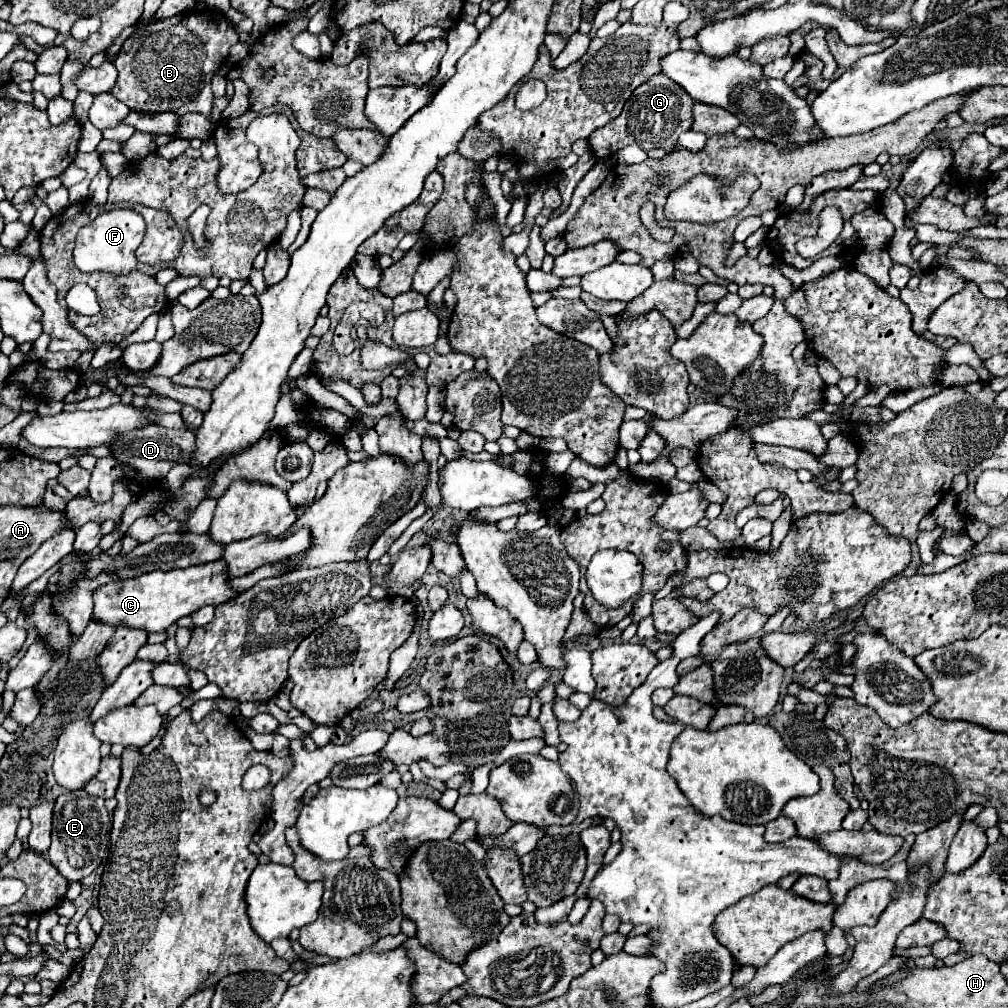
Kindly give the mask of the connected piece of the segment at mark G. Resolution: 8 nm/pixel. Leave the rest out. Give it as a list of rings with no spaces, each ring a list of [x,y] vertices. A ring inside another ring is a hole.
[[[656,74],[634,90],[618,118],[588,136],[592,152],[596,158],[608,158],[628,144],[638,144],[646,152],[652,148],[670,150],[678,142],[678,136],[692,128],[692,106],[694,100],[690,98],[690,94],[686,94],[682,86],[678,86],[664,74]]]

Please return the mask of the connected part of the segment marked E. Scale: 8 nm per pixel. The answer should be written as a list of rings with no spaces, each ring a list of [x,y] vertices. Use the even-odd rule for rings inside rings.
[[[86,790],[64,792],[54,804],[54,830],[52,846],[48,850],[48,860],[58,868],[66,880],[82,880],[94,872],[104,858],[108,858],[110,848],[110,814],[104,808],[104,800],[90,796]]]

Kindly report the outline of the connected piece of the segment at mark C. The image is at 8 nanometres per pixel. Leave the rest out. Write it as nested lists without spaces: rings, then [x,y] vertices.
[[[222,560],[200,566],[188,566],[184,570],[154,570],[132,580],[116,580],[94,590],[94,614],[92,620],[106,622],[110,626],[130,626],[146,632],[164,632],[172,622],[182,616],[190,616],[206,604],[222,604],[236,596],[228,586],[226,564]]]

